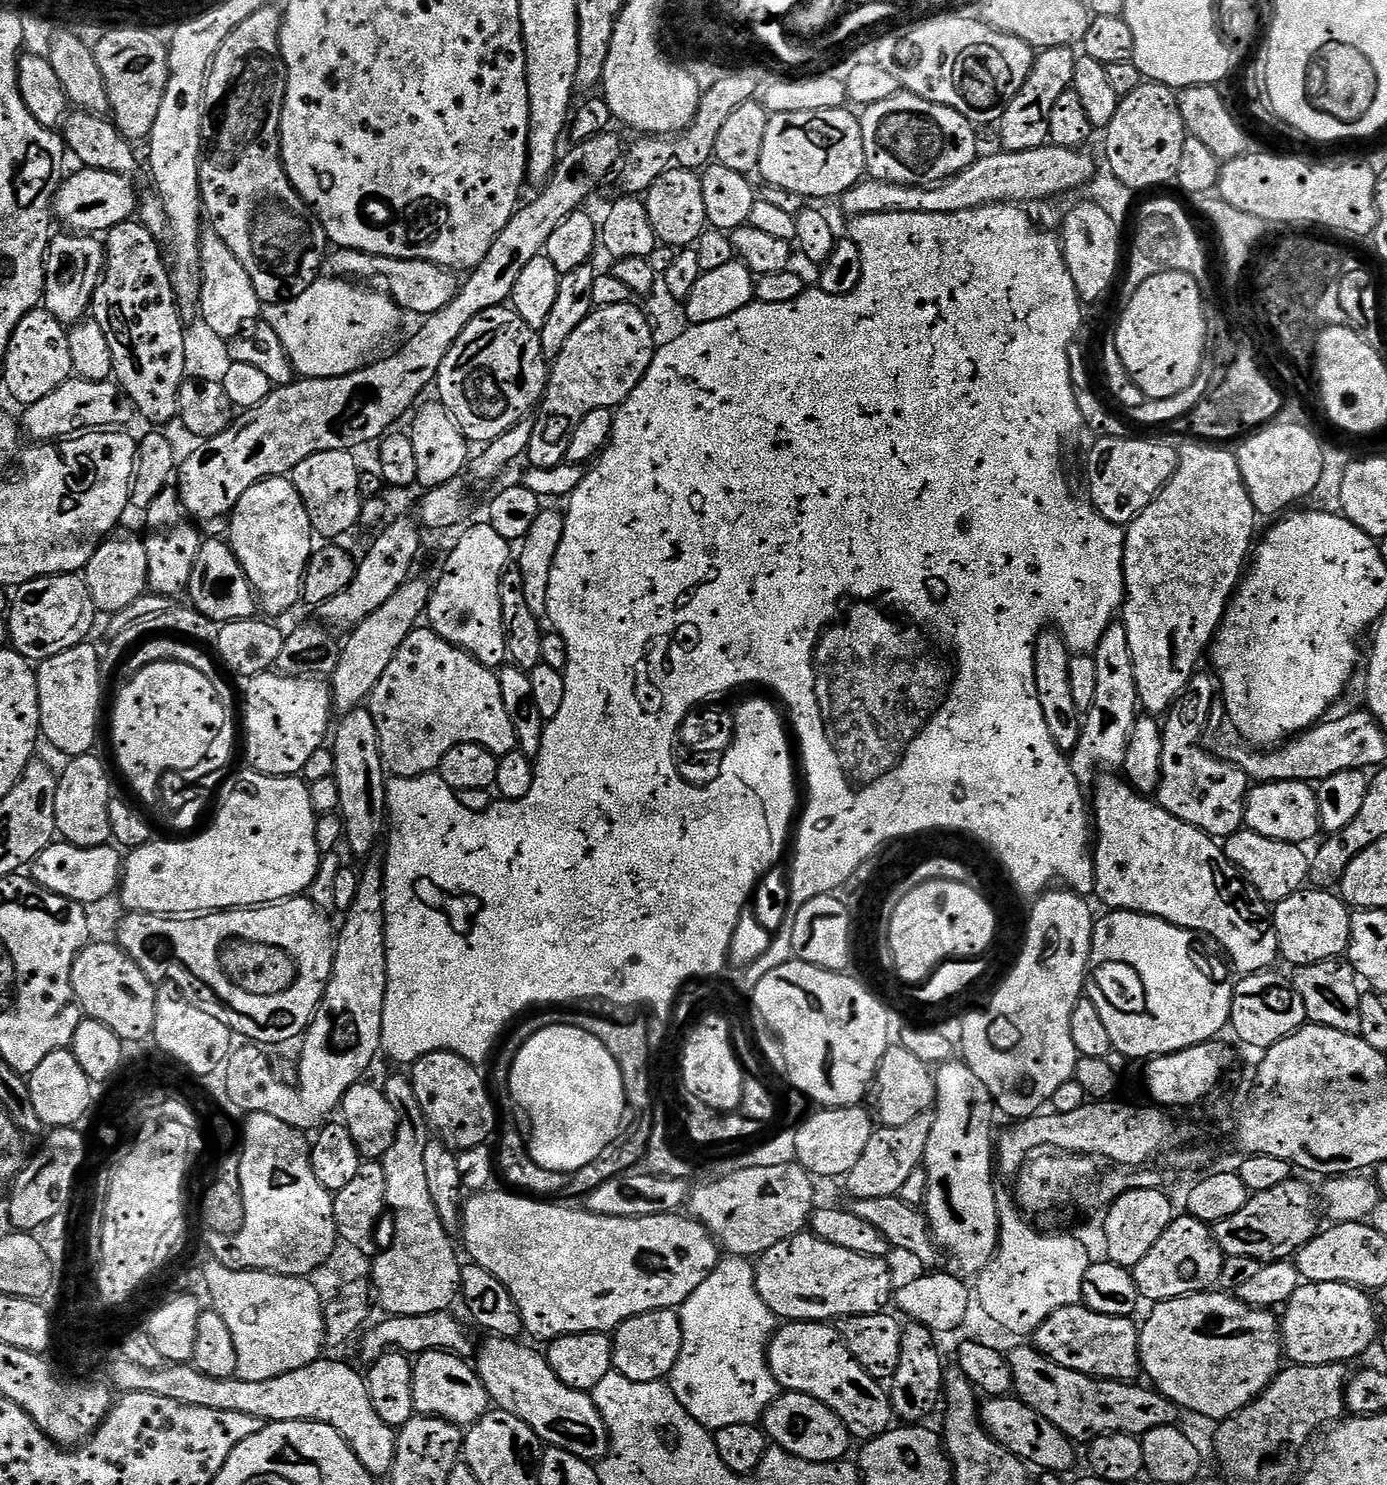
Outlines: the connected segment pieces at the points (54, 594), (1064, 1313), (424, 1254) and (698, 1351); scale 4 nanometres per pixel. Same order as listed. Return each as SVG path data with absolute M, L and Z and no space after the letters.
M83 575L43 576L19 585L6 613L11 647L29 662L39 662L62 650L85 643L96 624L98 613Z
M1083 1303L1054 1311L1034 1333L1034 1347L1066 1370L1078 1370L1102 1380L1132 1382L1141 1375L1140 1330L1126 1316L1098 1314Z
M407 1075L390 1077L382 1084L382 1091L390 1106L400 1113L400 1129L394 1134L394 1146L390 1146L382 1157L386 1170L386 1198L390 1216L396 1219L396 1229L392 1232L392 1245L385 1252L383 1249L374 1260L376 1265L370 1279L374 1300L385 1308L388 1316L446 1312L455 1300L457 1303L462 1264L456 1261L453 1237L442 1226L442 1218L434 1206L434 1198L430 1198L430 1186L426 1182L425 1155L430 1125Z
M748 1258L721 1259L706 1282L686 1298L678 1311L682 1322L682 1350L670 1377L670 1387L678 1402L682 1402L684 1409L709 1430L756 1424L781 1395L782 1389L768 1365L768 1344L778 1327L778 1317L766 1302L762 1302L762 1294L758 1294L753 1261Z

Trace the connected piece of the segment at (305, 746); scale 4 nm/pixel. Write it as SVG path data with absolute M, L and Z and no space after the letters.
M276 670L251 677L247 684L242 704L244 700L244 732L248 735L248 760L252 763L249 765L267 776L303 773L314 752L325 747L334 724L331 687L320 678L285 676Z

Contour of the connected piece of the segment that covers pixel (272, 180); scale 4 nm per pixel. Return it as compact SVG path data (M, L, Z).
M269 6L250 14L242 26L238 26L222 42L218 54L212 60L212 69L208 72L208 85L204 91L204 123L202 136L206 141L206 151L200 161L200 197L204 199L207 219L212 219L211 229L234 250L234 255L242 266L246 266L246 274L250 274L250 282L254 282L254 290L258 294L261 305L281 304L283 300L293 300L302 294L315 280L321 279L322 269L326 264L326 257L330 252L330 241L323 224L316 219L315 212L308 207L306 201L298 194L298 190L290 182L290 178L284 169L284 162L280 159L280 119L284 109L284 99L288 89L288 71L284 65L284 59L280 53L280 22L282 19L281 9Z

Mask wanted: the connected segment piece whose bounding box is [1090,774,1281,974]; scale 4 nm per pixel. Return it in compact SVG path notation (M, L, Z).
M1100 774L1094 781L1096 801L1091 801L1090 806L1094 811L1095 899L1100 899L1108 910L1140 912L1196 934L1209 932L1228 951L1240 974L1271 969L1275 965L1272 963L1281 959L1280 943L1276 927L1272 925L1273 909L1264 903L1258 890L1254 890L1240 868L1226 858L1223 847L1213 837L1174 818L1174 814L1161 808L1155 799L1141 796L1127 779L1117 776Z

